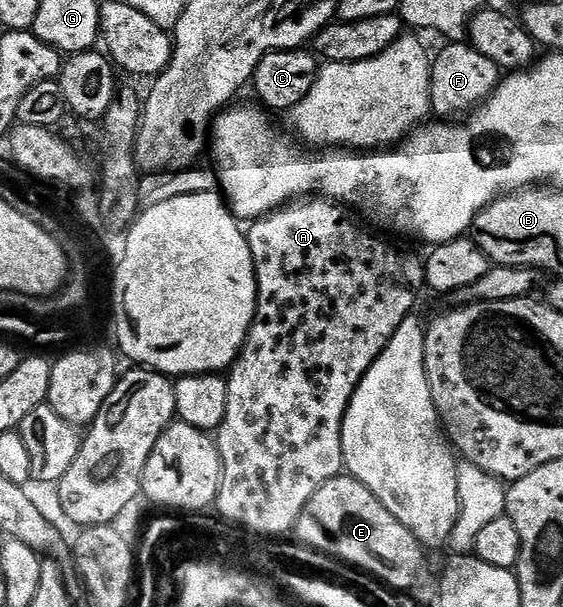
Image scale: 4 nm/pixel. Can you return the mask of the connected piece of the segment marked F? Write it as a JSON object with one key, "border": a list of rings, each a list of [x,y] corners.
{"border":[[[468,41],[445,44],[431,62],[431,100],[432,113],[441,120],[453,120],[468,115],[485,102],[501,81],[503,71],[483,52],[479,52]]]}

